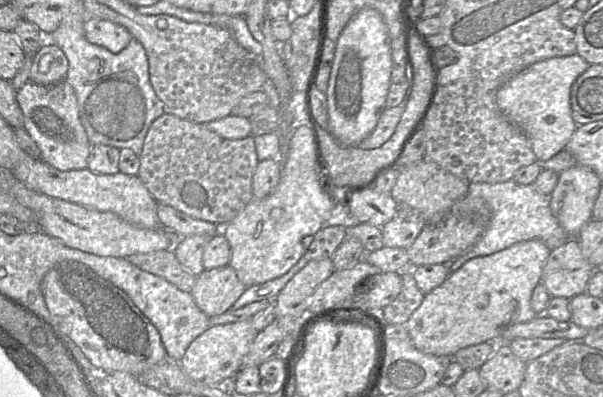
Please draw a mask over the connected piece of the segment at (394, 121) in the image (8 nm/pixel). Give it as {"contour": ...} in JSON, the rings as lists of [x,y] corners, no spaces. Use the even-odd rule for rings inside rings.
{"contour":[[[408,54],[408,62],[406,65],[406,77],[407,82],[410,84],[410,87],[408,88],[406,96],[403,99],[403,101],[396,107],[385,108],[374,130],[367,138],[362,140],[357,145],[357,147],[366,150],[378,148],[382,146],[386,141],[388,141],[396,131],[397,125],[401,120],[401,117],[406,109],[410,95],[412,93],[414,70],[413,65],[411,66],[411,63],[409,61],[409,54]]]}

